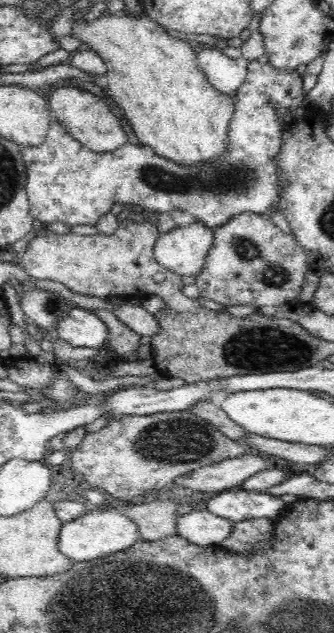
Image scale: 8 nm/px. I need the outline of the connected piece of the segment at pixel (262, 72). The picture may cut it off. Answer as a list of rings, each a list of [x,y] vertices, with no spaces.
[[[258,60],[248,61],[248,73],[243,86],[233,94],[236,101],[235,114],[233,115],[231,124],[229,125],[228,134],[228,153],[216,158],[211,164],[197,164],[197,165],[181,165],[171,160],[159,157],[155,154],[151,148],[147,146],[131,145],[127,143],[119,149],[115,149],[113,152],[108,153],[96,153],[88,148],[85,148],[79,141],[76,141],[71,133],[67,131],[67,127],[64,127],[61,123],[50,123],[49,130],[47,132],[47,138],[44,143],[39,146],[33,147],[22,147],[22,157],[27,168],[27,185],[26,192],[28,195],[29,205],[31,206],[31,216],[37,222],[39,226],[46,226],[53,224],[55,222],[61,222],[67,224],[67,226],[77,226],[77,225],[89,225],[96,227],[99,219],[111,212],[113,205],[115,203],[123,203],[129,205],[141,205],[145,210],[156,213],[170,213],[173,209],[179,209],[181,211],[187,211],[191,213],[196,218],[196,222],[201,222],[205,226],[211,228],[213,231],[219,229],[221,225],[227,224],[235,215],[241,213],[255,213],[257,215],[271,216],[276,209],[278,209],[278,203],[280,202],[280,193],[286,184],[286,181],[282,181],[280,173],[278,173],[278,161],[277,156],[281,153],[283,149],[283,124],[279,122],[279,109],[289,109],[292,111],[292,118],[296,115],[299,109],[303,108],[303,101],[307,99],[309,92],[303,90],[303,75],[299,74],[296,69],[275,69],[271,65],[261,64]]]

